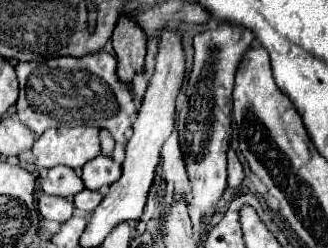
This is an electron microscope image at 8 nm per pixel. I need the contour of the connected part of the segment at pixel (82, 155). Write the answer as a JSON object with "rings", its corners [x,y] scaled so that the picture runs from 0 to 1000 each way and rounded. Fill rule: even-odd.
{"rings":[[[268,508],[140,524],[140,540],[104,573],[98,613],[110,621],[116,677],[165,677],[177,661],[250,677],[305,621],[299,524]]]}

